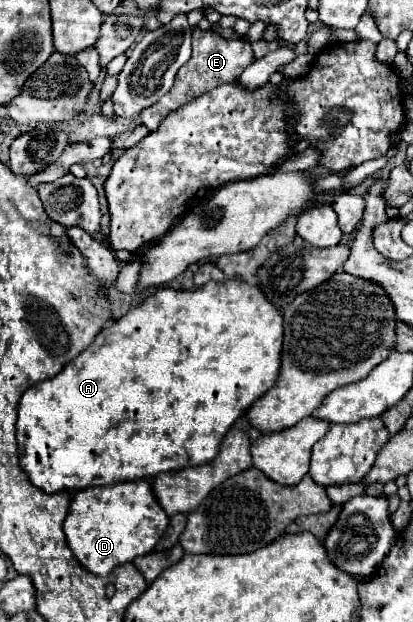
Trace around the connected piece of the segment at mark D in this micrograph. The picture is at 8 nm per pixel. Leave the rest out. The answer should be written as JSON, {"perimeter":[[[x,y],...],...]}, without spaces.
{"perimeter":[[[138,479],[76,491],[64,521],[64,533],[80,565],[94,575],[110,575],[116,565],[130,563],[138,555],[150,553],[168,525],[170,517],[160,507],[152,485],[146,479]]]}

